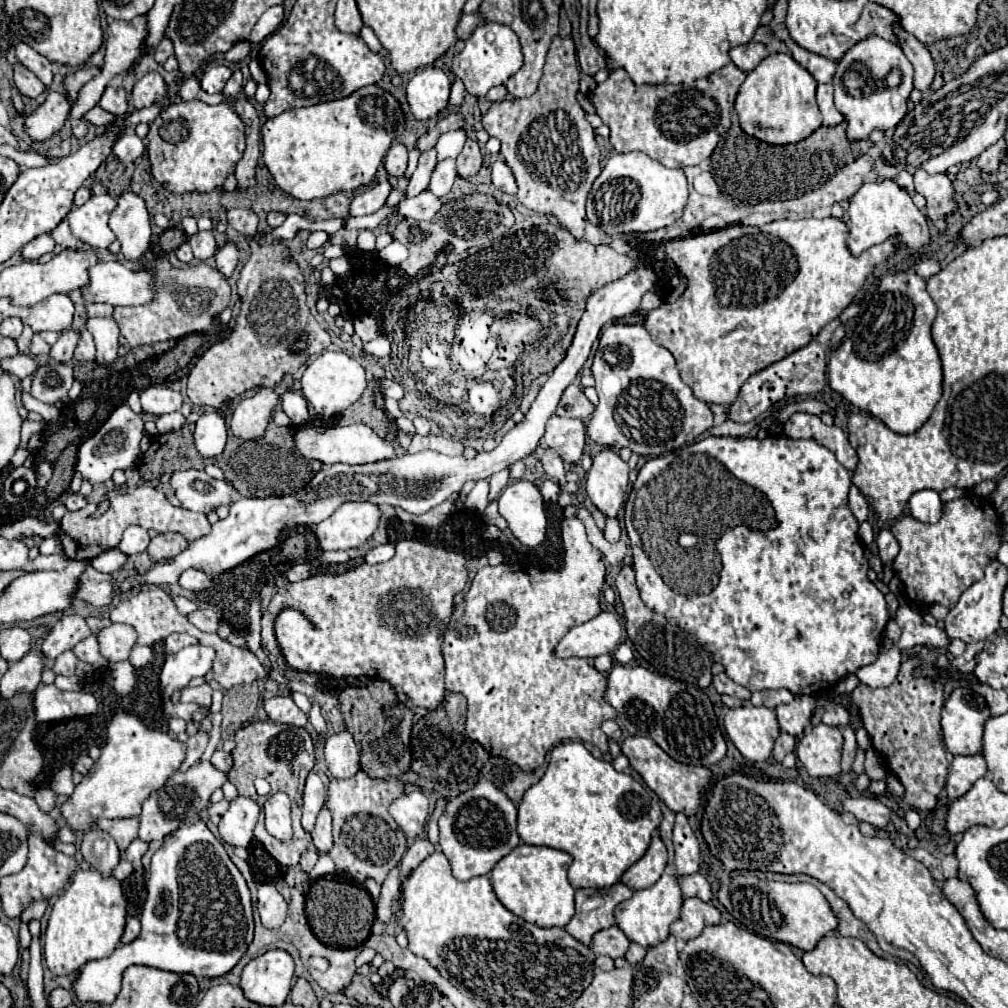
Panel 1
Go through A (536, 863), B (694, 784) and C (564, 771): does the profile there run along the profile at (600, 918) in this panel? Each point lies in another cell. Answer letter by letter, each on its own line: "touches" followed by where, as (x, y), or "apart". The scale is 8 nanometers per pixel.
A: touches (574, 908)
B: apart
C: touches (597, 888)

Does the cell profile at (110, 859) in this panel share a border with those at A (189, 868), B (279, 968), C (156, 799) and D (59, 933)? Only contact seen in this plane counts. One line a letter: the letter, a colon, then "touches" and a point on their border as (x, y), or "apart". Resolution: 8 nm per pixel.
A: apart
B: apart
C: apart
D: touches (99, 871)

